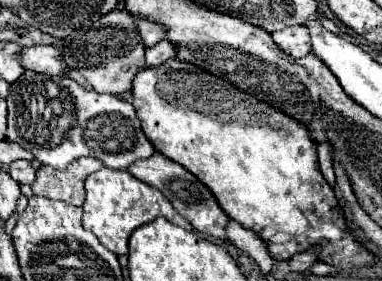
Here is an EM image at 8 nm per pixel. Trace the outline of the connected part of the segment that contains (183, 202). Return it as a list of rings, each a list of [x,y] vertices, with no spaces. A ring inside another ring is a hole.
[[[156,152],[156,156],[148,158],[148,160],[136,160],[136,164],[130,164],[126,168],[134,178],[158,188],[170,202],[172,206],[192,224],[192,228],[196,232],[202,232],[202,234],[208,234],[208,236],[214,236],[214,238],[222,238],[226,240],[226,224],[228,224],[228,216],[224,214],[224,210],[218,206],[218,202],[214,200],[212,192],[194,176],[190,174],[186,168],[182,168],[180,164],[172,162],[170,158],[166,158],[164,154]]]

